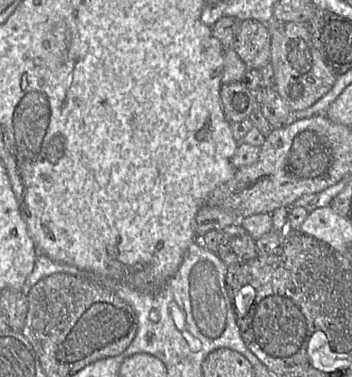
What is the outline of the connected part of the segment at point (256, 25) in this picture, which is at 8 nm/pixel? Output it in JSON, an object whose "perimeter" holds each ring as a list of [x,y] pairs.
{"perimeter":[[[257,20],[240,23],[234,50],[247,68],[260,70],[271,60],[271,37],[266,24]]]}

